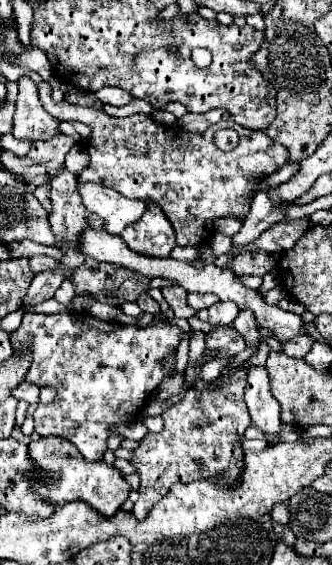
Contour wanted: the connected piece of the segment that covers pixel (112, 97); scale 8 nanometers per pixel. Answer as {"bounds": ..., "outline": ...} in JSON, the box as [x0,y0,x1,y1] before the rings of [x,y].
{"bounds":[95,87,133,105],"outline":[[[105,87],[105,89],[99,89],[95,93],[95,99],[99,99],[101,103],[111,103],[111,105],[125,105],[129,103],[133,97],[129,93],[125,93],[123,89],[117,89],[117,87]]]}

